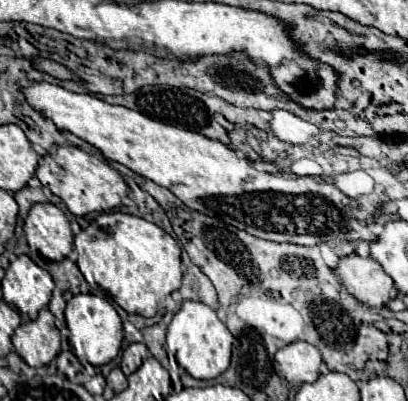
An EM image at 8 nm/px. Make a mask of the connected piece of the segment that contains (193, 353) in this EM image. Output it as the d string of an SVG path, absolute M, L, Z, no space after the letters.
M185 300L179 308L179 312L173 316L167 338L175 340L175 358L179 366L183 366L193 378L197 380L211 380L223 374L231 360L233 334L227 330L227 326L217 318L215 310L193 300Z

